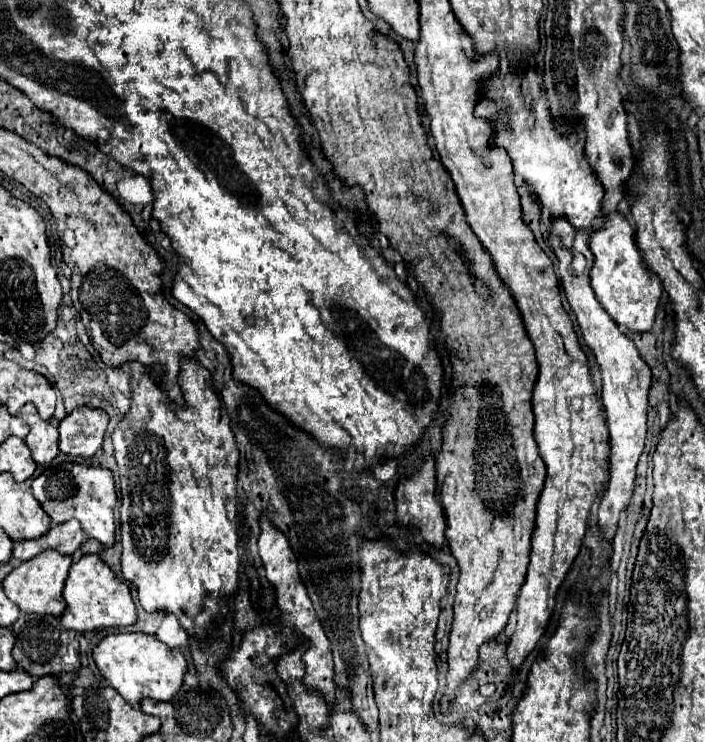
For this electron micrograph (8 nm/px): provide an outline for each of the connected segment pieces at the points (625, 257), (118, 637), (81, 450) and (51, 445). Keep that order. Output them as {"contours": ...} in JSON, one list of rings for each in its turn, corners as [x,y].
{"contours":[[[[620,212],[610,214],[602,228],[592,230],[588,244],[594,254],[590,284],[598,302],[620,326],[626,326],[632,332],[650,330],[654,324],[658,300],[662,296],[662,284],[646,270],[642,256],[634,244],[634,228],[630,226],[630,222]]],[[[142,632],[110,634],[94,648],[92,656],[102,676],[130,706],[140,706],[144,698],[170,702],[178,694],[184,674],[188,672],[188,662],[180,650],[168,648],[156,636]]],[[[74,408],[60,422],[60,452],[78,458],[92,458],[104,440],[108,414],[98,408]]],[[[26,404],[26,408],[20,410],[20,418],[30,428],[24,442],[30,448],[36,464],[52,464],[52,460],[58,456],[58,430],[38,416],[34,404]]]]}

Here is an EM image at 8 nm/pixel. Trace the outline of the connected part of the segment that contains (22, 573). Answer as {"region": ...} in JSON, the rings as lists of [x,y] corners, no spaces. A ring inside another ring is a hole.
{"region":[[[46,550],[46,552],[38,554],[36,558],[28,560],[28,562],[22,562],[20,566],[16,566],[4,578],[4,592],[26,614],[62,616],[62,612],[66,608],[66,600],[62,598],[62,588],[64,588],[64,580],[68,576],[70,564],[72,564],[70,556]]]}

